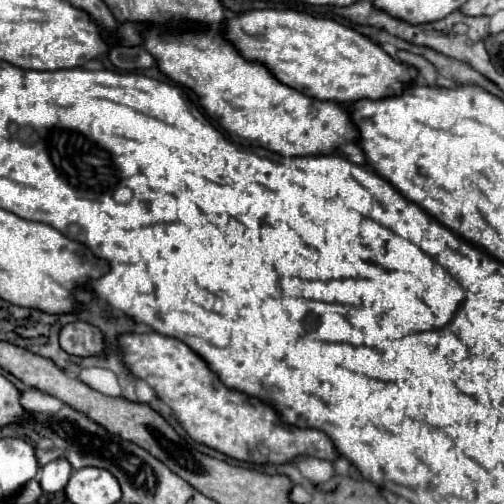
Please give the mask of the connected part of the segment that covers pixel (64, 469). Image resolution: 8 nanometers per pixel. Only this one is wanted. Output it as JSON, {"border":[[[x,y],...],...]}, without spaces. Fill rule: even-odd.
{"border":[[[58,458],[58,460],[52,460],[46,466],[42,466],[40,486],[44,492],[58,492],[58,490],[64,490],[70,476],[72,476],[70,462],[66,458]]]}

